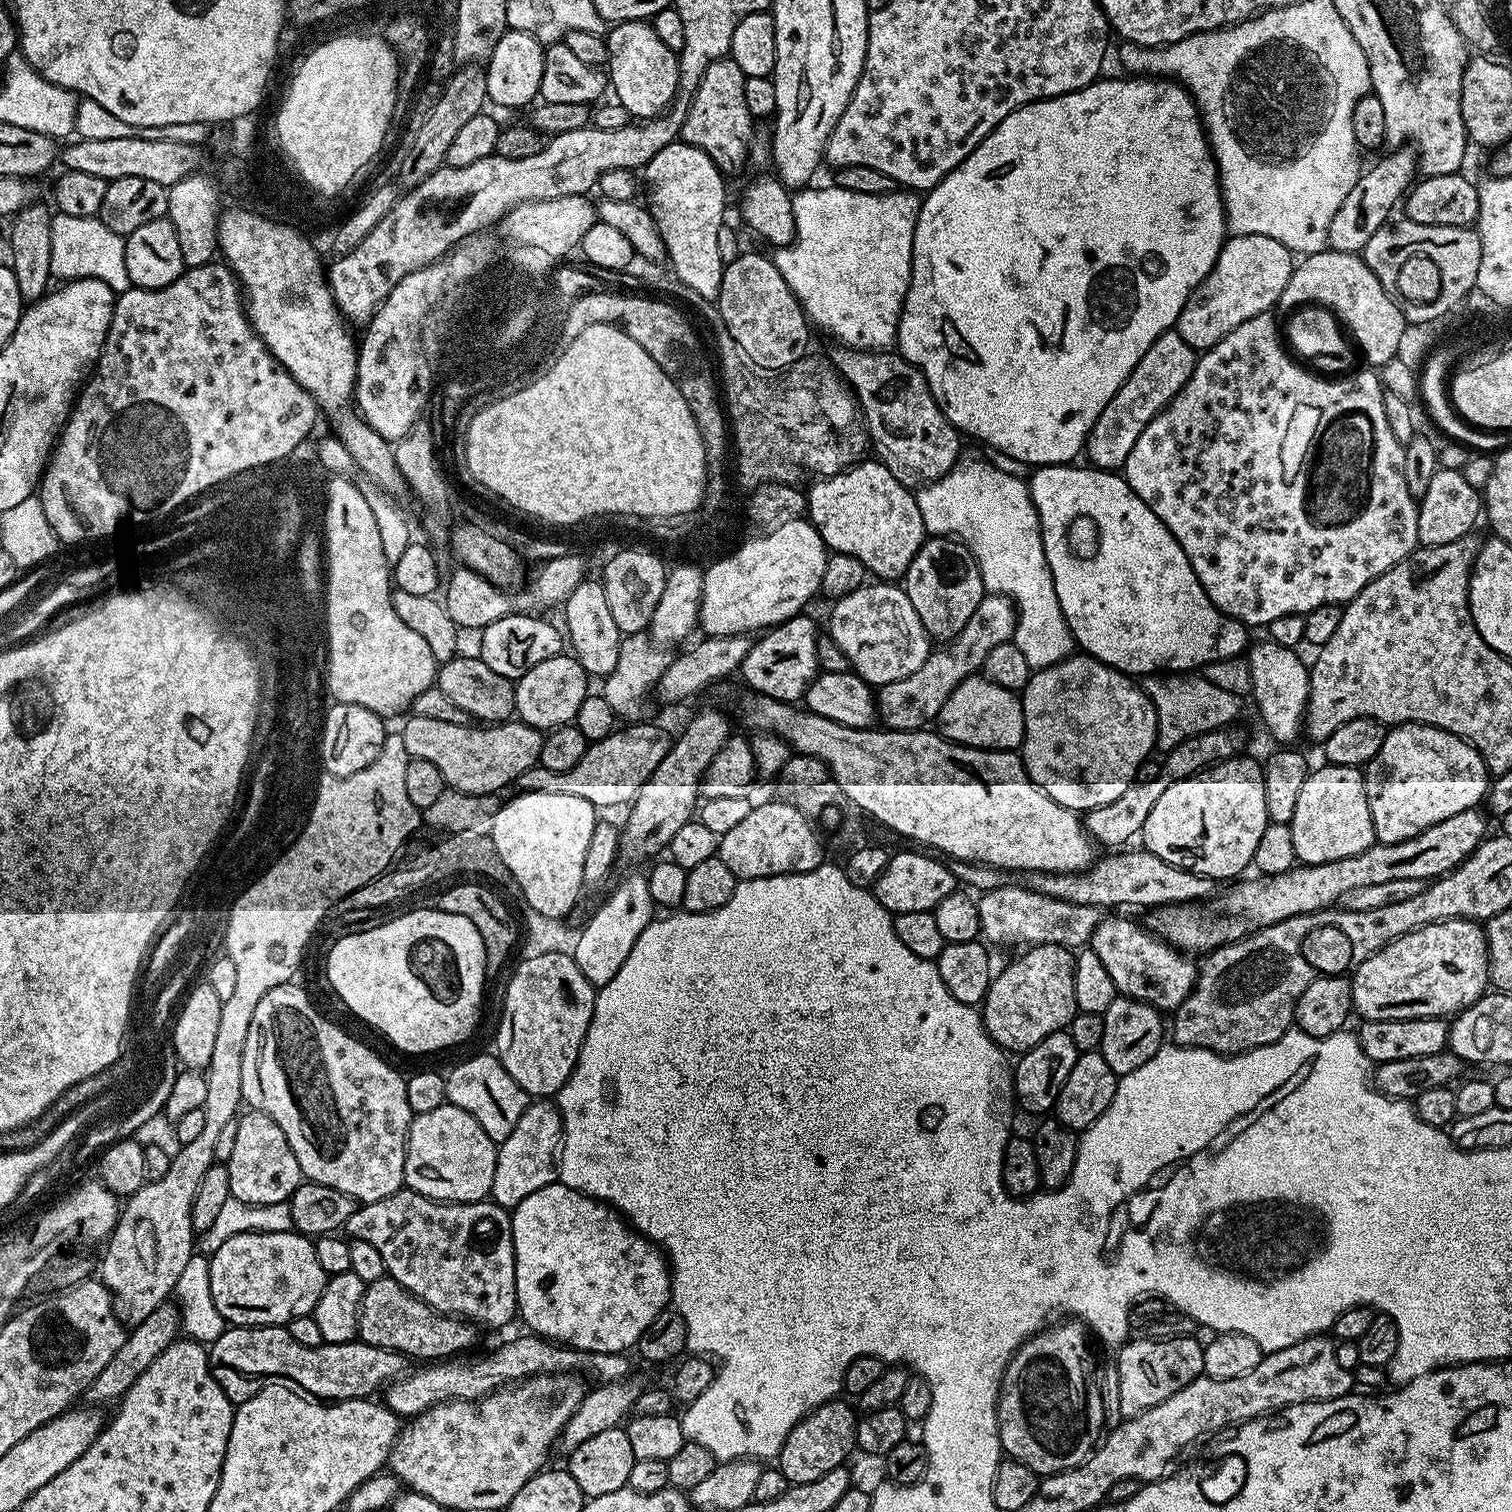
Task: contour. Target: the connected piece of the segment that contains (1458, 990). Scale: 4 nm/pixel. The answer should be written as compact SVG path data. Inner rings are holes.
M1439 920L1399 936L1351 973L1352 1006L1364 1020L1452 1018L1489 991L1485 929L1474 920Z

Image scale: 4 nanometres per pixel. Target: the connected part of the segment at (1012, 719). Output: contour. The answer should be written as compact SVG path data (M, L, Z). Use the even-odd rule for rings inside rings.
M983 674L966 678L946 698L938 717L939 735L953 744L965 744L968 748L1016 750L1024 743L1024 705L1015 692L998 686Z

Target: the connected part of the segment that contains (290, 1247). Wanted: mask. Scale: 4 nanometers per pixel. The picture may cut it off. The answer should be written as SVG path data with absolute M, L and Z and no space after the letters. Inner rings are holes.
M291 1230L289 1232L239 1232L226 1238L208 1261L210 1294L218 1314L232 1326L259 1328L261 1326L287 1326L294 1318L311 1316L329 1275L318 1262L315 1243L309 1237Z

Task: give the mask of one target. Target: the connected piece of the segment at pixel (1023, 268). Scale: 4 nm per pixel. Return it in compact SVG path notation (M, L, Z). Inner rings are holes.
M1097 78L1077 92L1051 96L1048 100L1034 100L1031 104L1023 104L1021 108L1002 118L1002 122L990 133L976 149L966 157L963 162L950 174L946 174L936 185L923 197L918 222L914 230L914 250L912 251L912 277L908 293L904 299L904 313L900 316L898 330L896 331L895 347L899 355L909 360L911 364L923 372L926 382L930 386L932 396L936 404L946 414L948 421L956 428L956 431L965 437L973 436L981 440L988 448L1002 450L1002 454L1010 454L1010 458L1018 458L1018 462L1029 466L1041 464L1071 464L1077 458L1076 455L1085 451L1088 435L1106 402L1114 398L1114 394L1130 378L1134 366L1150 350L1150 346L1163 332L1169 331L1175 325L1180 311L1186 306L1190 294L1210 274L1215 267L1216 259L1224 249L1226 239L1226 225L1224 223L1224 199L1220 193L1220 172L1216 168L1216 158L1212 154L1212 148L1208 145L1208 138L1204 134L1204 121L1200 118L1200 112L1192 100L1192 95L1182 84L1176 83L1171 78L1124 78L1128 80L1104 80Z

